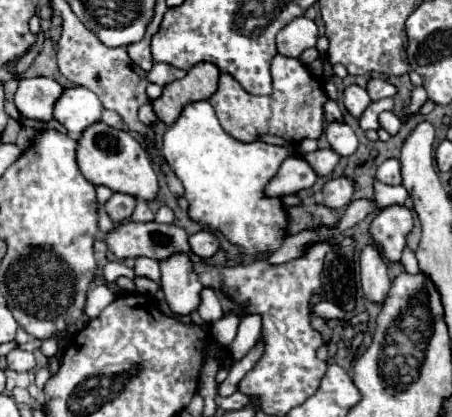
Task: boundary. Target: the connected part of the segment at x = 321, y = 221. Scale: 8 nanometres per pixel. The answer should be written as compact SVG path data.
M308 203L308 205L294 205L286 209L290 217L290 225L286 227L286 235L296 235L304 229L318 229L320 225L334 227L336 225L336 213L330 211L324 205Z

